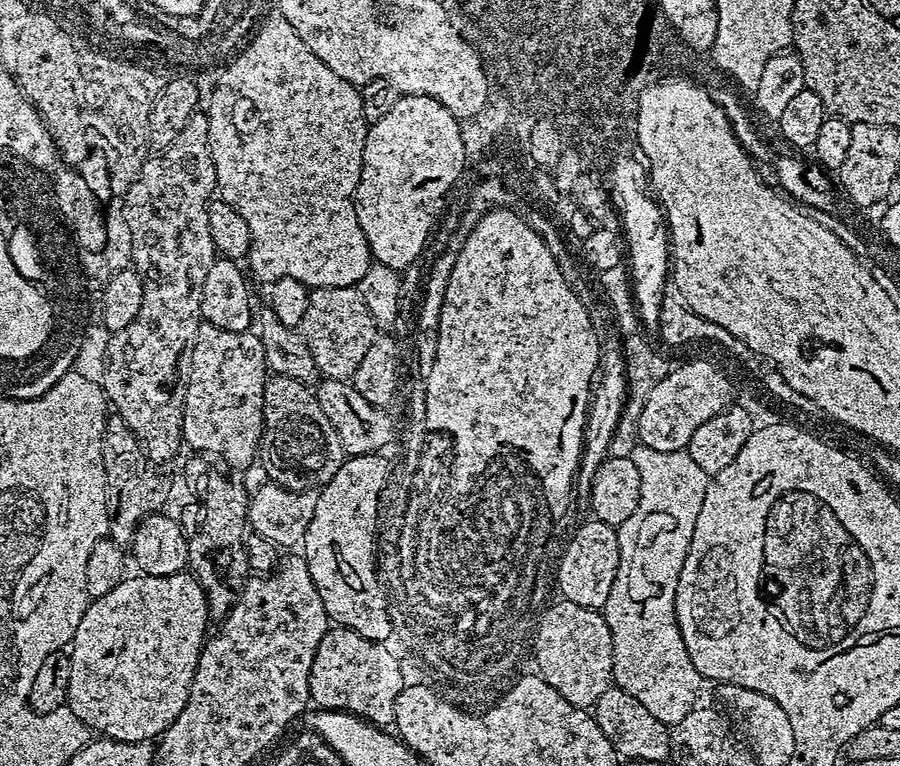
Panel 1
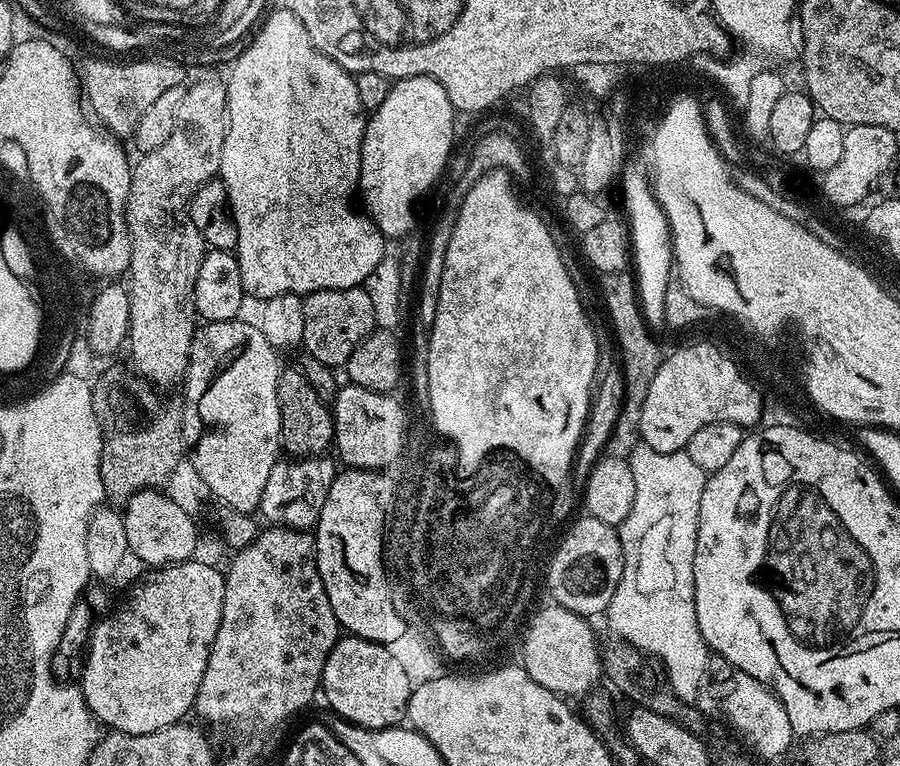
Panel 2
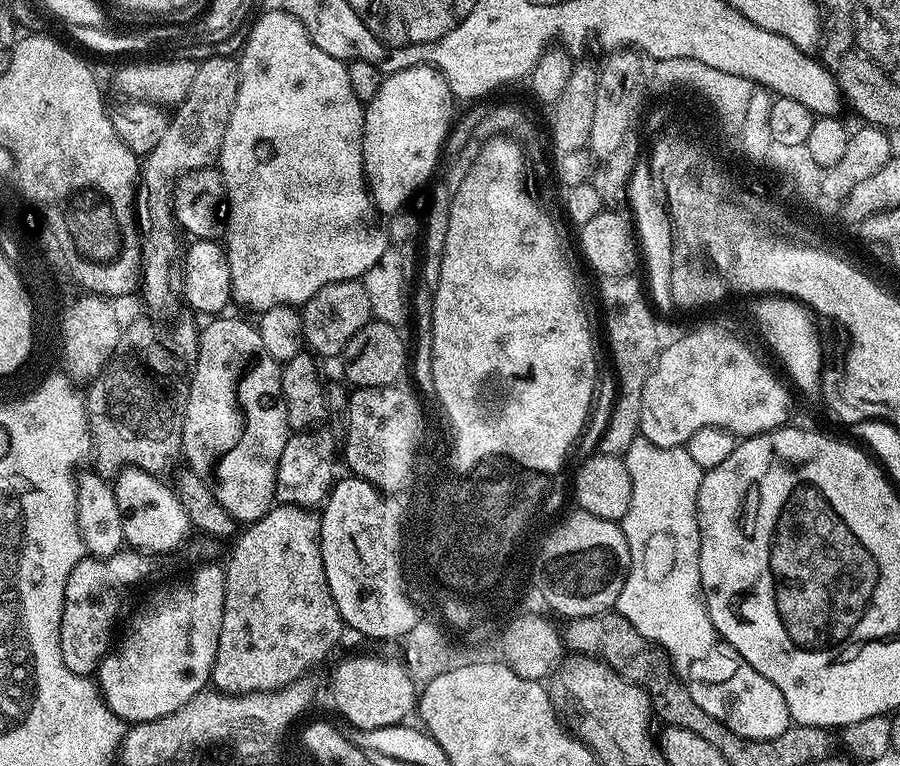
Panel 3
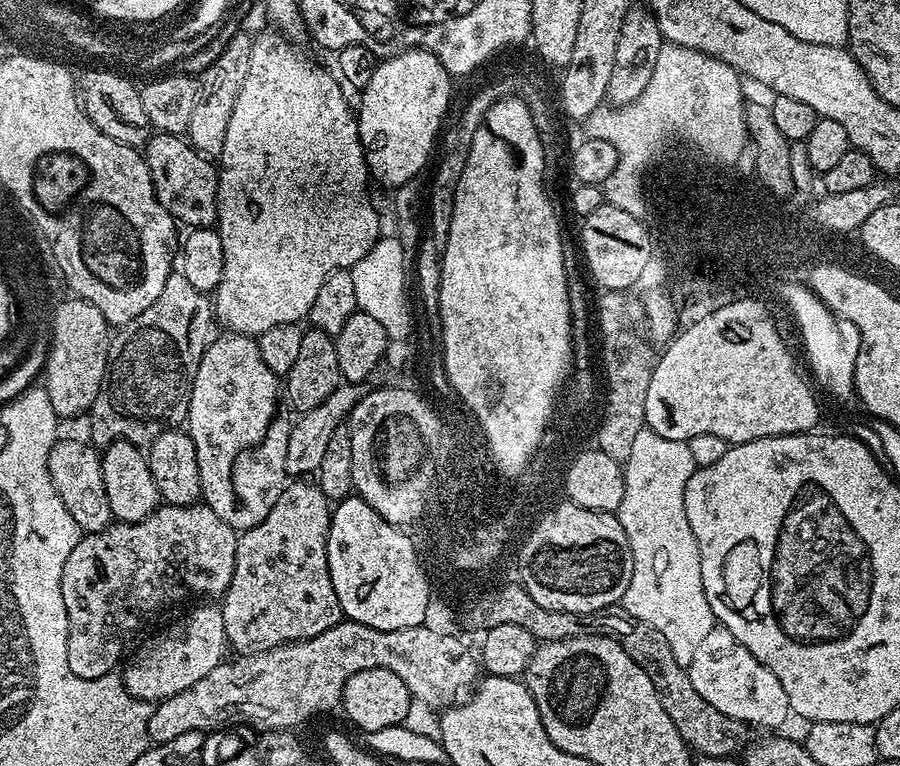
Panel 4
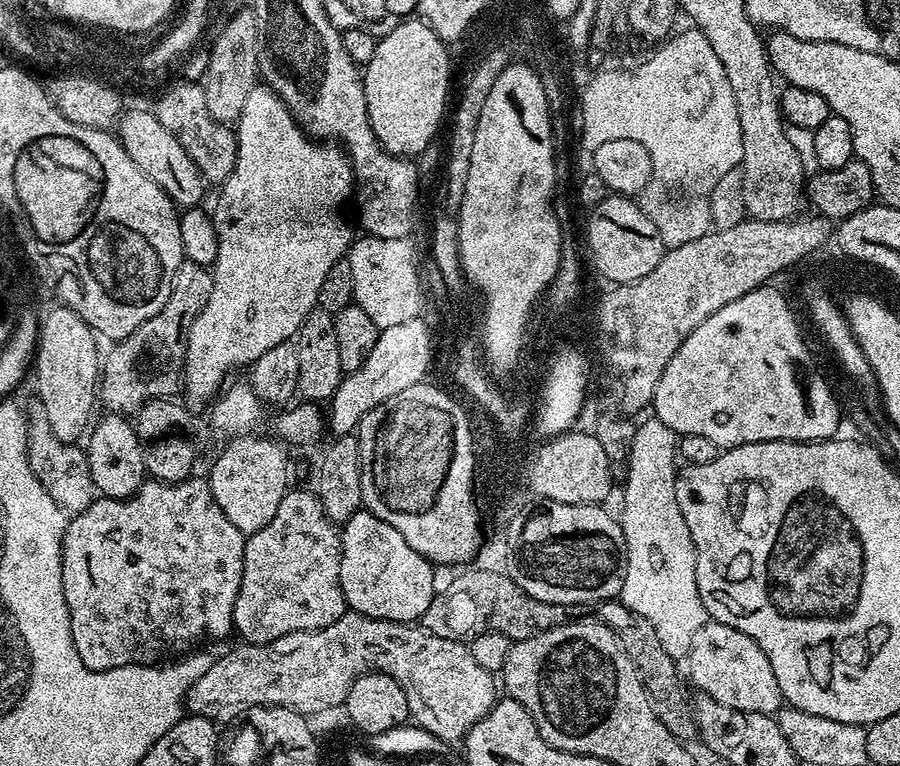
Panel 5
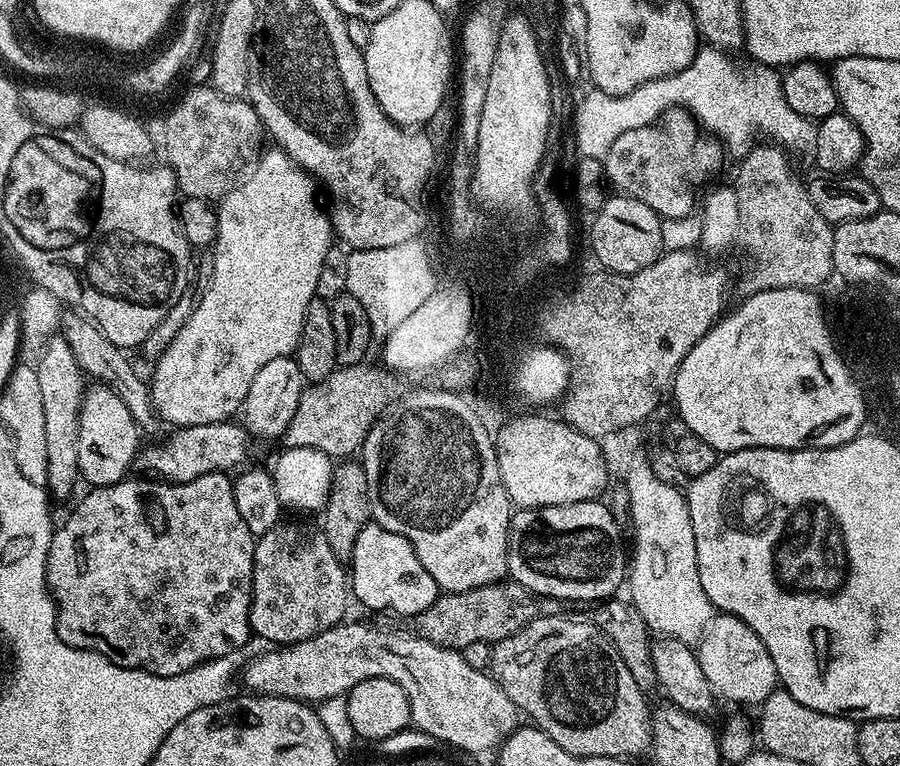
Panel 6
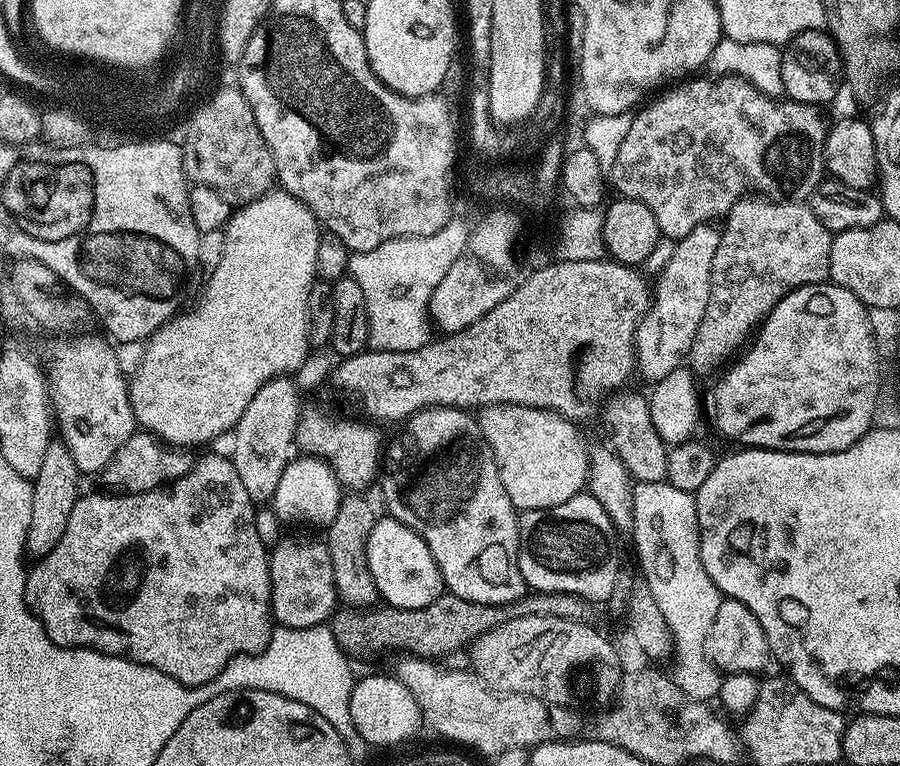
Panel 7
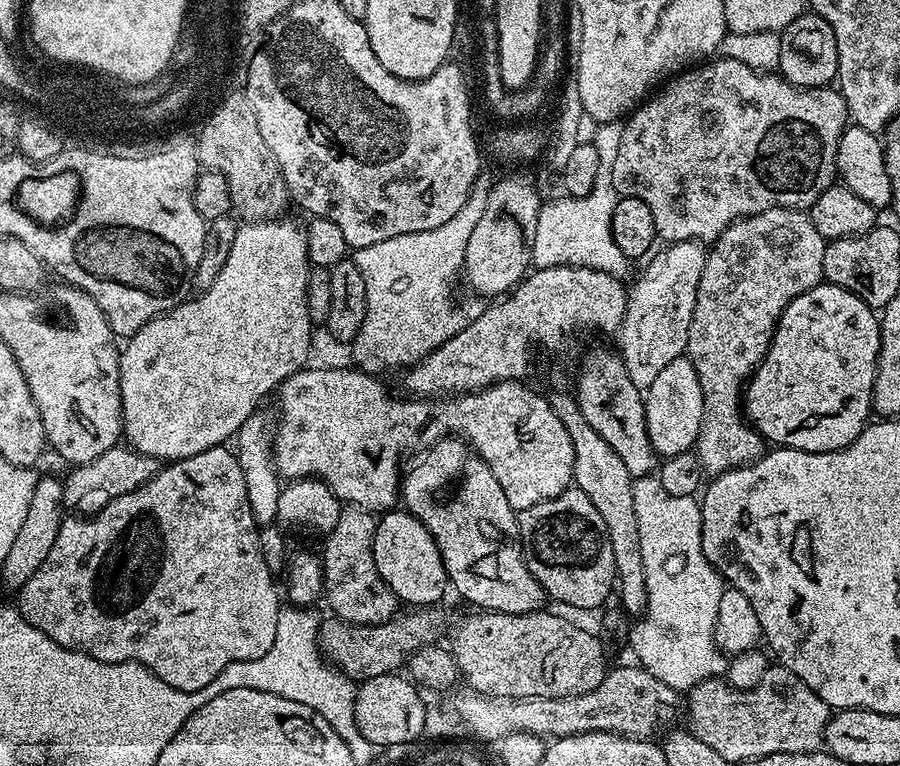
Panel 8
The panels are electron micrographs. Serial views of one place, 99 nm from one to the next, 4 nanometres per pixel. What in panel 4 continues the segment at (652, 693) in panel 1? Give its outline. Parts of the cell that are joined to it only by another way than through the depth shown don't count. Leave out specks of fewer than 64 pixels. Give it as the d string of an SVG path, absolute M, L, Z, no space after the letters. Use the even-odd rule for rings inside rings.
M645 426L635 435L630 456L622 467L624 493L618 515L622 530L626 530L634 562L630 586L626 586L622 608L633 620L654 626L654 630L658 630L658 634L662 634L662 638L670 642L670 650L676 661L687 666L702 638L714 627L710 602L706 602L706 590L702 590L702 562L698 554L698 542L694 538L694 530L690 530L690 522L686 522L684 505L686 482L690 482L690 474L696 471L696 463L694 458L690 458L690 446L687 442L662 438L662 434L654 434L654 430Z

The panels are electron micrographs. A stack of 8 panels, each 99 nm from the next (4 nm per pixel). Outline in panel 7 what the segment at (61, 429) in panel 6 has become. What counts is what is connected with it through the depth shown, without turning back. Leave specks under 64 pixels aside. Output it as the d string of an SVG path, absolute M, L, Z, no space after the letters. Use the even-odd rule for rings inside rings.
M54 438L46 446L46 455L42 458L42 470L31 481L32 501L30 502L30 530L28 531L27 551L33 557L45 556L54 546L58 546L58 538L66 531L66 522L70 522L70 514L80 501L82 474L74 462L74 454L64 445L60 438Z

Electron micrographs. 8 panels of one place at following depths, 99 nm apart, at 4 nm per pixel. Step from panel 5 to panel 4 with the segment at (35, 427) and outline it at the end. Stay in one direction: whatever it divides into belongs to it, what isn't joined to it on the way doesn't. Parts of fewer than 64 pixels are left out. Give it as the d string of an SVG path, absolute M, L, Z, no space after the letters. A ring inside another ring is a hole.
M60 438L53 444L48 459L54 490L58 490L58 498L62 498L62 506L70 510L74 522L78 522L81 533L84 534L100 532L114 520L110 510L110 498L106 498L106 482L102 482L100 458L101 453L91 443L83 444L80 440Z

